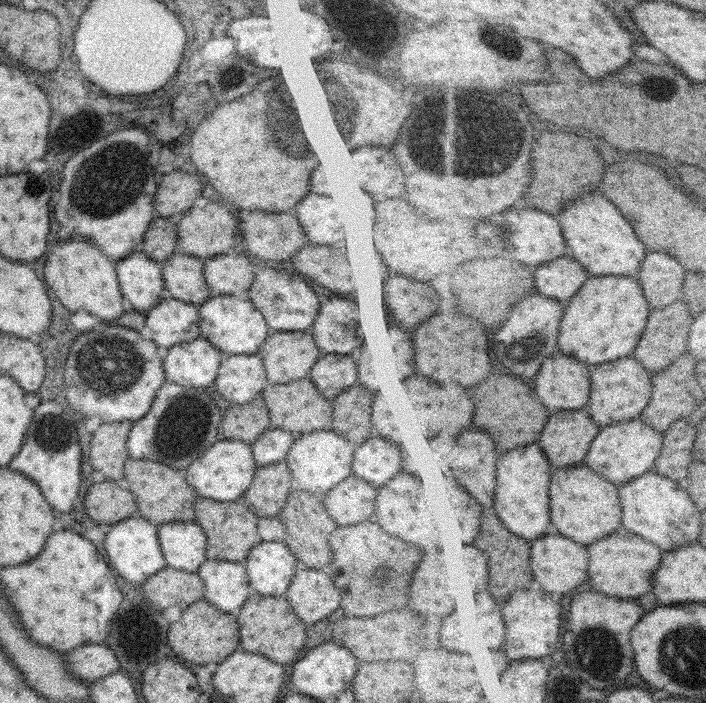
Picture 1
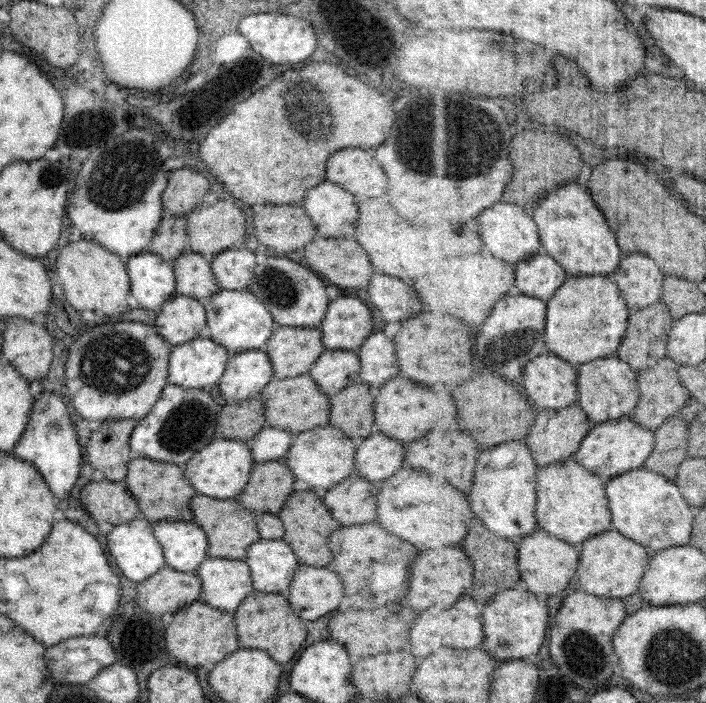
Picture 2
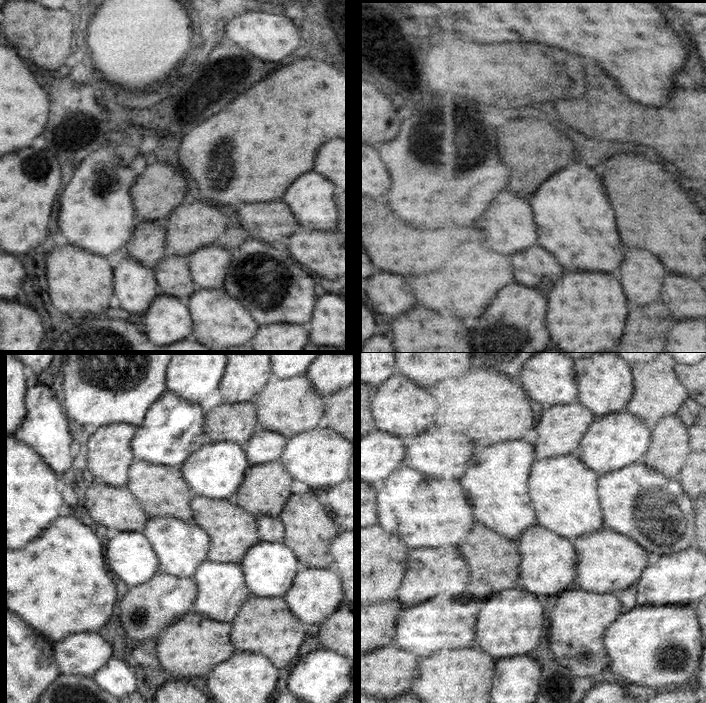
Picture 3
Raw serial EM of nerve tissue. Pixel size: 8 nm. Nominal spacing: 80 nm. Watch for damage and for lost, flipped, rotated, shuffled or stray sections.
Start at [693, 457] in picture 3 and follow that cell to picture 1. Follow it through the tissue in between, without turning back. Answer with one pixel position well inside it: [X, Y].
[705, 485]

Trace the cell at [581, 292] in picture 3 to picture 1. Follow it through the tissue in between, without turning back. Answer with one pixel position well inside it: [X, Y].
[604, 324]

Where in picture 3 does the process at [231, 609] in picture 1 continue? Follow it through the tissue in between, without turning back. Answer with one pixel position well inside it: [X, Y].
[221, 588]

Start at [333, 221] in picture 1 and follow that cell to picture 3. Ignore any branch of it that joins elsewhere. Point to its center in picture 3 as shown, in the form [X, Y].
[309, 197]

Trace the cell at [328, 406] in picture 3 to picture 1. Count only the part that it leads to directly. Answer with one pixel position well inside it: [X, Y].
[350, 412]

